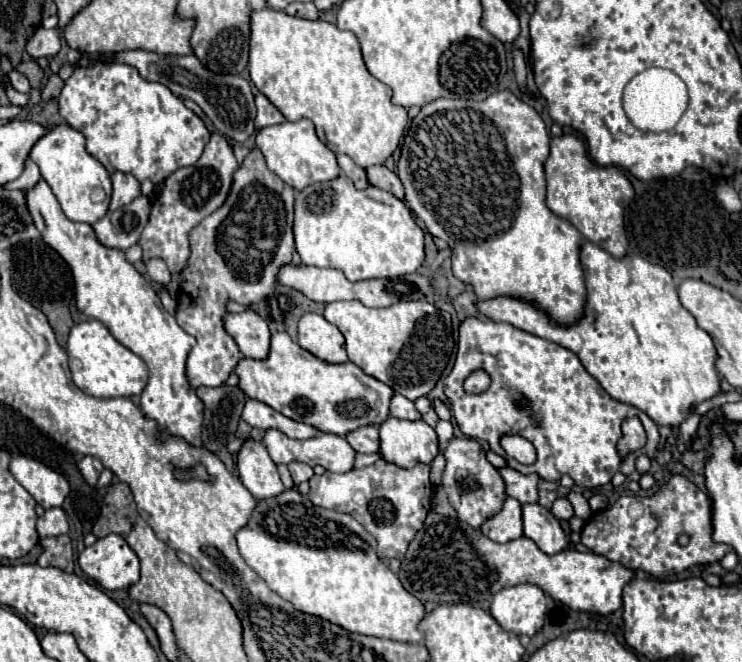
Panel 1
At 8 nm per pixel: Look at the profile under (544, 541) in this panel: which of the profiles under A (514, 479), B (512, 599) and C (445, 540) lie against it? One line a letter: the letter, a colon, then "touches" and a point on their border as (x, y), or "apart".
A: touches (530, 502)
B: apart
C: touches (543, 550)

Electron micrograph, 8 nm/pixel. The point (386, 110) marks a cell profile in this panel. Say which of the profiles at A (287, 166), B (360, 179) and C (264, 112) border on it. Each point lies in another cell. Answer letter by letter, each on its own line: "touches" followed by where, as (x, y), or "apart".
A: touches (315, 131)
B: touches (352, 160)
C: touches (273, 104)

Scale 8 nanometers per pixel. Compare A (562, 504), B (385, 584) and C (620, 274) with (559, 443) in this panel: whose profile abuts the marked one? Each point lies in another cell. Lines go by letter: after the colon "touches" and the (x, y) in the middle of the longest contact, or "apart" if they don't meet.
A: apart
B: apart
C: touches (581, 363)

